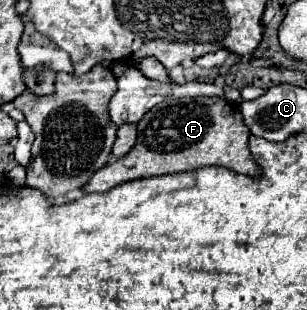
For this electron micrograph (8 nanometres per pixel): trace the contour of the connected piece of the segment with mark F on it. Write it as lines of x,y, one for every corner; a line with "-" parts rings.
212,96
164,100
164,104
156,104
156,108
148,110
140,120
136,146
126,156
96,170
82,190
88,194
108,192
136,178
174,174
202,166
222,166
238,174
258,176
258,166
248,150
248,136
250,132
242,122
240,108
228,100

